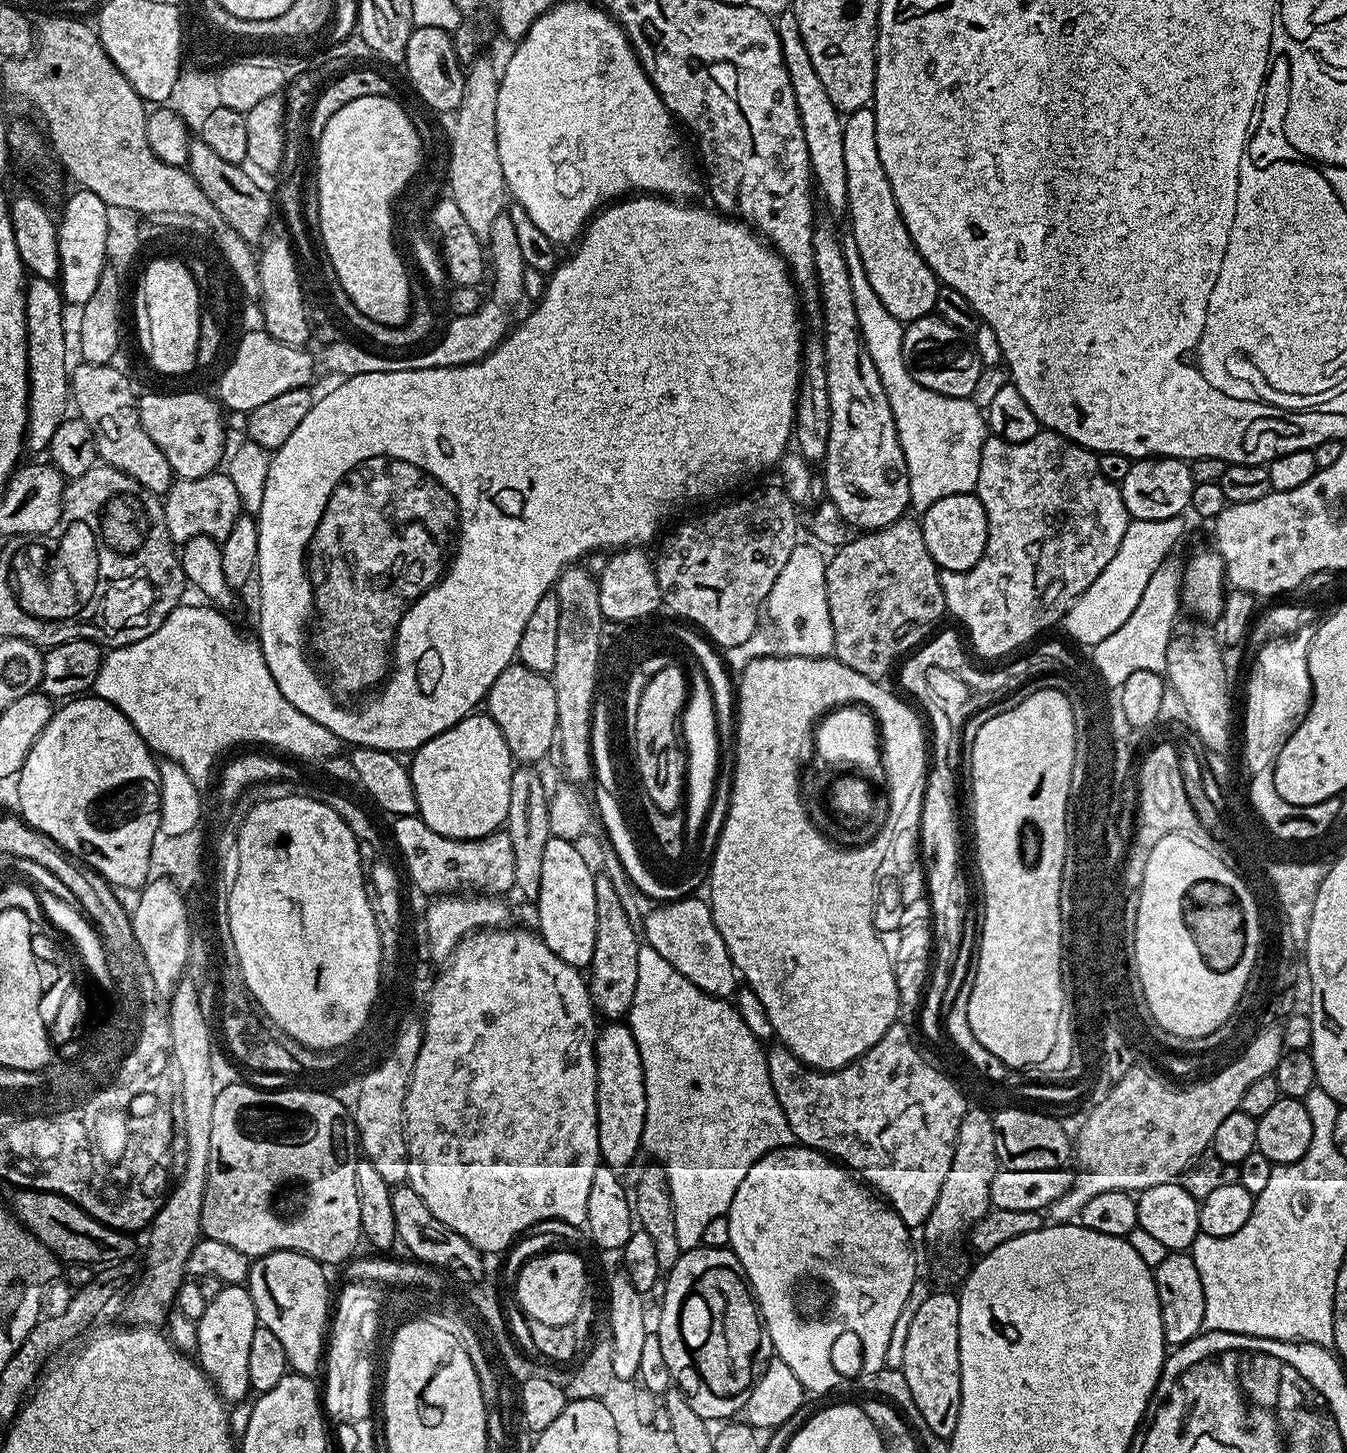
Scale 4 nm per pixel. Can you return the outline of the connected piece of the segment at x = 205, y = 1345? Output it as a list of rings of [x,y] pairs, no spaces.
[[[225,1284],[222,1294],[218,1294],[218,1298],[209,1300],[206,1314],[202,1314],[202,1318],[196,1321],[198,1342],[196,1343],[195,1355],[198,1357],[200,1367],[204,1369],[204,1373],[212,1381],[216,1391],[220,1393],[220,1399],[225,1402],[240,1402],[247,1397],[244,1395],[249,1395],[250,1342],[254,1338],[254,1330],[257,1326],[254,1302],[244,1284]]]

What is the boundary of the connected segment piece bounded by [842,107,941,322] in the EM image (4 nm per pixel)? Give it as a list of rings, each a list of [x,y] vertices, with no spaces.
[[[871,107],[847,113],[842,143],[848,191],[846,216],[852,219],[850,235],[854,242],[858,242],[858,254],[862,258],[866,278],[870,278],[870,286],[874,286],[874,294],[882,298],[882,306],[886,306],[886,310],[901,322],[929,315],[936,307],[936,295],[941,285],[902,222],[892,184],[882,166],[882,158],[878,158],[876,113]]]

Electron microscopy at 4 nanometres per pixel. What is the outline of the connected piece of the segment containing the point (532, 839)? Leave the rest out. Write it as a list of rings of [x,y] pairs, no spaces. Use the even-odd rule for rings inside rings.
[[[532,766],[513,767],[506,831],[510,846],[514,846],[514,888],[528,902],[536,901],[542,890],[542,854],[546,851],[546,842],[552,837],[549,803],[550,792],[544,788],[539,771]]]

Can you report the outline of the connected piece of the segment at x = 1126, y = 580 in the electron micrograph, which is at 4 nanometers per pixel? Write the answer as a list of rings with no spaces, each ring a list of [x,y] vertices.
[[[1180,516],[1165,520],[1132,520],[1122,538],[1122,546],[1118,546],[1118,554],[1114,554],[1114,558],[1110,558],[1110,566],[1106,566],[1106,570],[1102,570],[1102,574],[1098,574],[1098,578],[1094,578],[1092,585],[1078,597],[1075,605],[1068,609],[1068,613],[1065,614],[1062,621],[1062,628],[1065,628],[1078,643],[1088,644],[1087,646],[1094,646],[1098,642],[1102,642],[1102,638],[1110,638],[1110,634],[1114,634],[1114,630],[1120,629],[1122,622],[1126,622],[1126,618],[1130,618],[1130,614],[1134,614],[1134,606],[1138,606],[1138,601],[1142,599],[1142,594],[1146,591],[1146,585],[1154,575],[1154,570],[1158,570],[1158,566],[1162,566],[1165,558],[1173,555],[1172,547],[1184,536],[1182,521]]]

